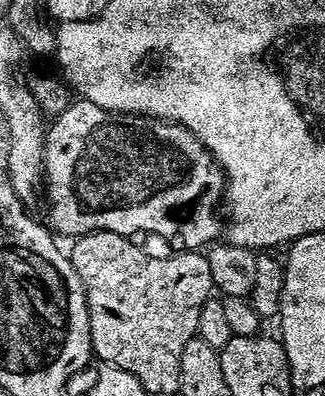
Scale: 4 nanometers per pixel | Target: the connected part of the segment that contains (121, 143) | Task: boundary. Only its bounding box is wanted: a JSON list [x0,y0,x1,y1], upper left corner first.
[45,98,226,250]

